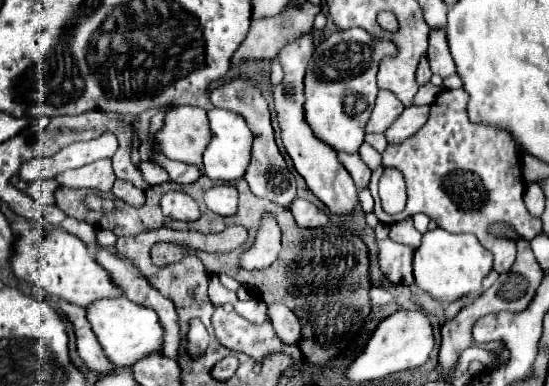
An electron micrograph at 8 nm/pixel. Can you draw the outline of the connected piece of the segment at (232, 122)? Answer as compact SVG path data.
M213 108L211 112L207 112L209 116L209 124L211 124L211 142L203 154L203 164L205 164L205 174L211 180L223 180L223 182L231 182L231 180L241 180L247 172L247 164L251 160L251 130L247 126L247 122L243 120L243 116L229 112L229 110L219 110Z

